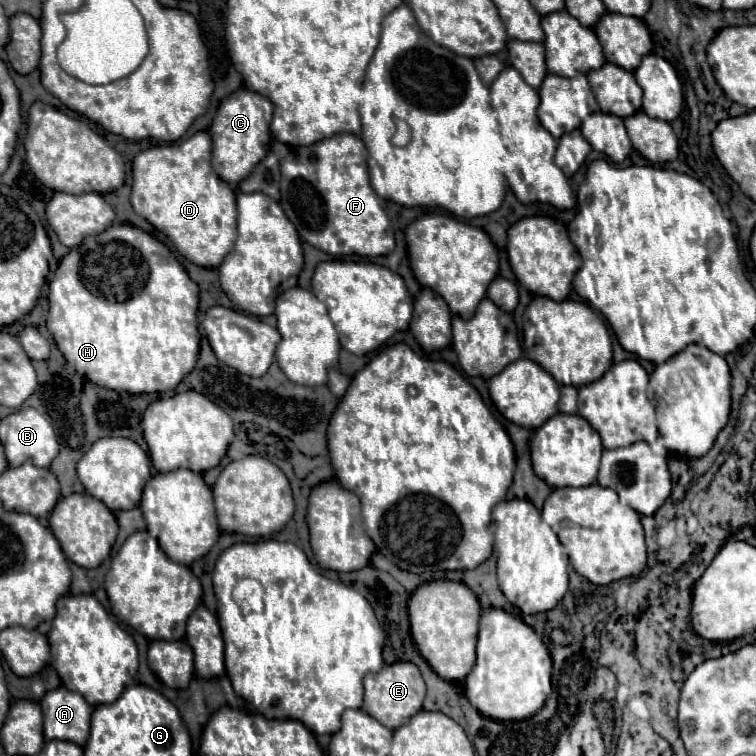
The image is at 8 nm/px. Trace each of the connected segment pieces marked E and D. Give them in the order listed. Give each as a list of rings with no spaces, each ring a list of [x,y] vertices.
[[[396,661],[392,665],[384,665],[382,671],[378,673],[368,673],[364,677],[364,705],[362,709],[376,717],[382,725],[388,729],[396,729],[408,721],[408,717],[416,715],[422,709],[422,701],[426,695],[426,685],[424,679],[418,671],[418,667],[410,661]]]
[[[198,131],[180,143],[154,145],[132,161],[132,207],[162,231],[188,261],[216,269],[236,241],[236,193],[210,167],[212,139]]]

